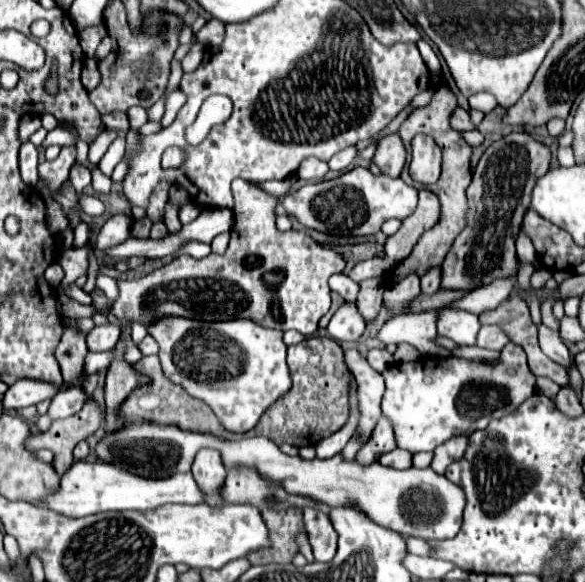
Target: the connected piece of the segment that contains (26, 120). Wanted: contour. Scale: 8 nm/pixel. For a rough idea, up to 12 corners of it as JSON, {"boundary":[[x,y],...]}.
{"boundary":[[24,115],[20,121],[20,139],[28,137],[38,131],[40,117]]}

